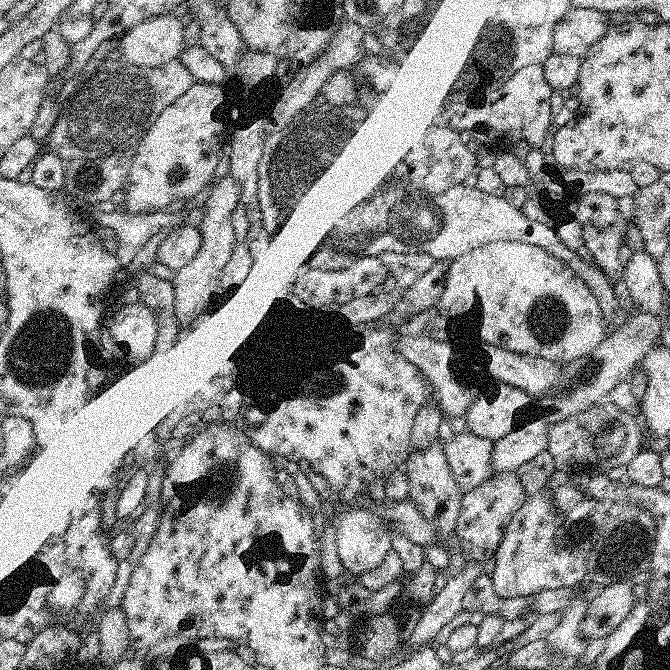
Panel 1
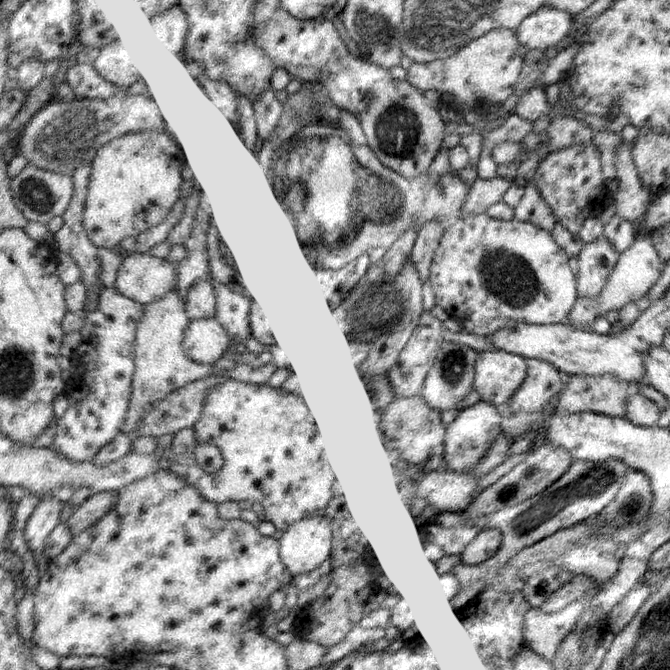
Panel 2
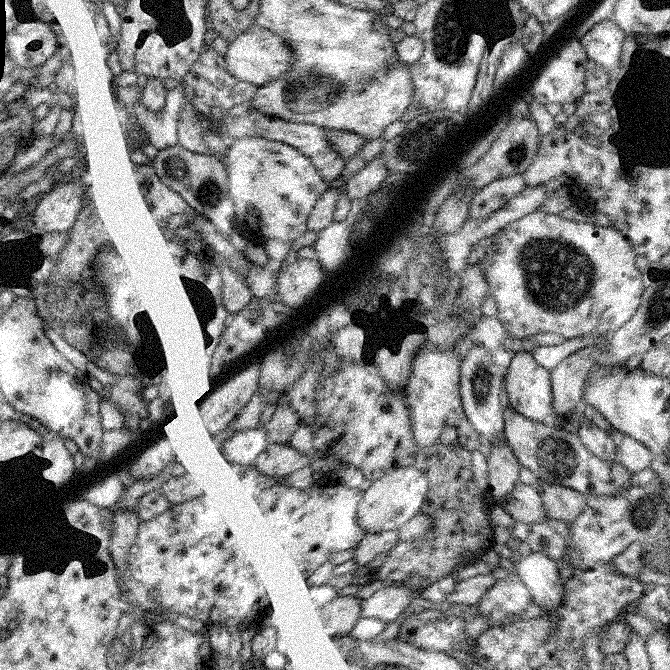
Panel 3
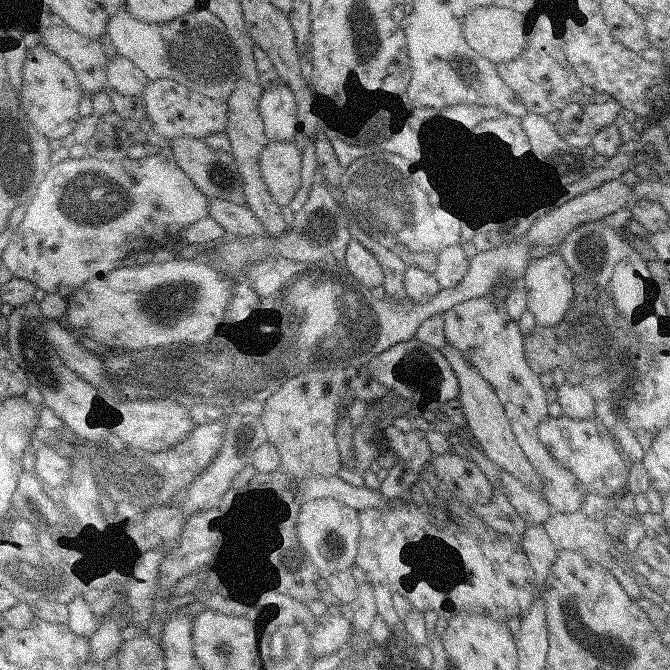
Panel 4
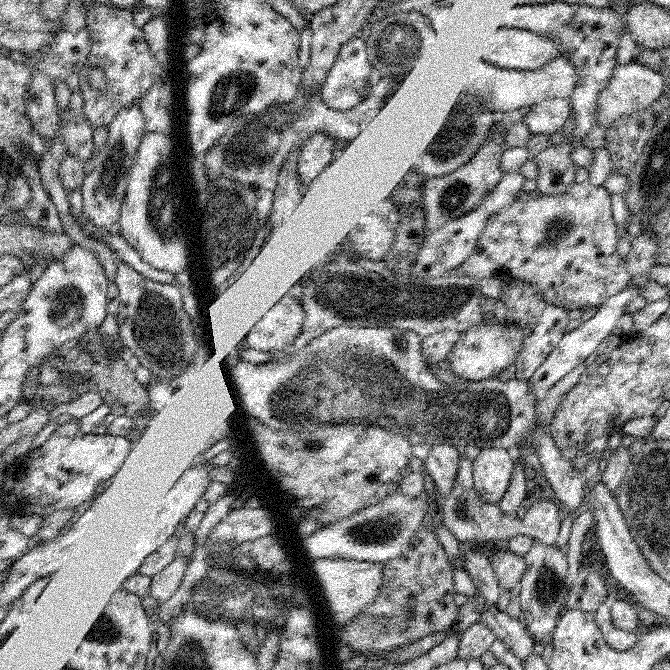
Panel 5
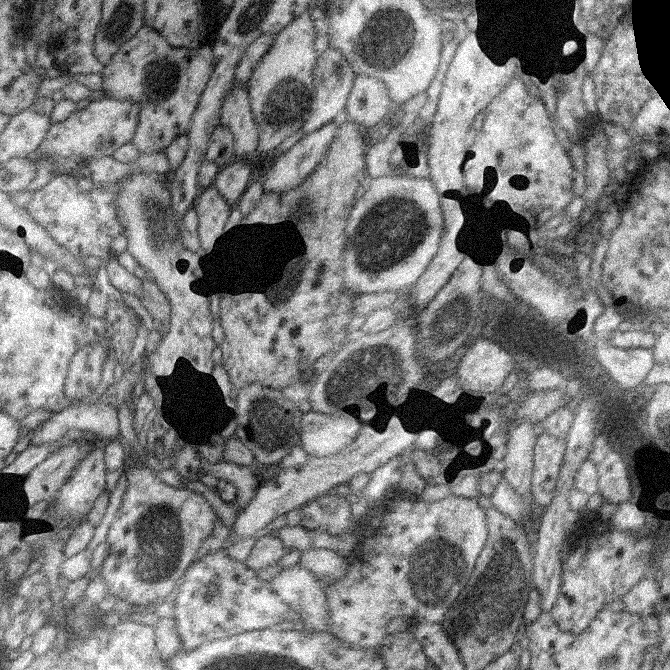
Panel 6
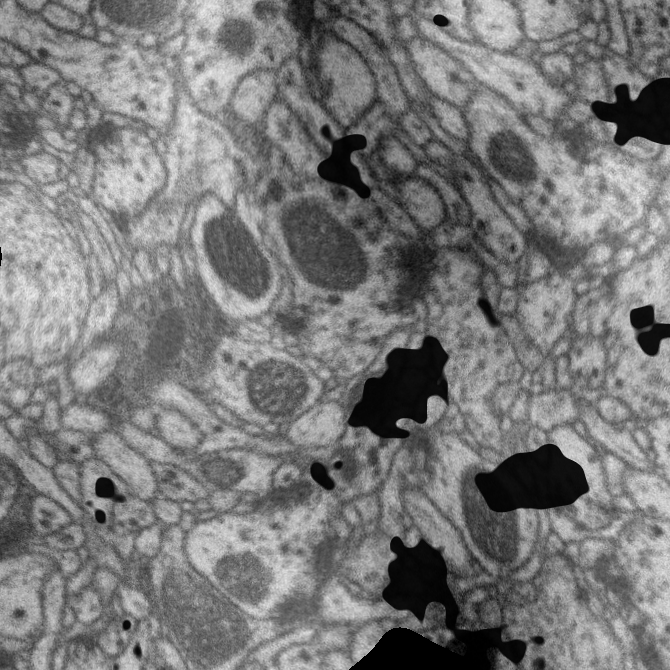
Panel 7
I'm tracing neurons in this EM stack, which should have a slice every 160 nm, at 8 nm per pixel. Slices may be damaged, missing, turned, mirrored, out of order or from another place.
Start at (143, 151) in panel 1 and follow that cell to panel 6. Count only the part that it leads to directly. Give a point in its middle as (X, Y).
(168, 86)

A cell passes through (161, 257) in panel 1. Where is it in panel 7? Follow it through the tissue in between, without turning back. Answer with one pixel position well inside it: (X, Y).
(424, 203)

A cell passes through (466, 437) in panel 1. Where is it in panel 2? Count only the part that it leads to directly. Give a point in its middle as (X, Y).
(475, 430)

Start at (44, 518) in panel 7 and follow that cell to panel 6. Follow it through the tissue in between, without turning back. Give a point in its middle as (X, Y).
(612, 478)

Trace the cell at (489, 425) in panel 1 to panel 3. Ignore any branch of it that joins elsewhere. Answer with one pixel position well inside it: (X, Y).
(528, 388)

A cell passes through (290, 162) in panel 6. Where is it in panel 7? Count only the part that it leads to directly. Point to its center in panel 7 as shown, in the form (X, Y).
(288, 137)

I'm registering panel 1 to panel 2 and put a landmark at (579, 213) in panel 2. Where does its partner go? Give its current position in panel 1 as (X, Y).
(617, 245)

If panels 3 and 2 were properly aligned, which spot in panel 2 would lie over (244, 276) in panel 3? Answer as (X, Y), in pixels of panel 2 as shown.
(93, 273)

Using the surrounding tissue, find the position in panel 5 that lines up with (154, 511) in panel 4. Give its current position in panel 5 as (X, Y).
(493, 554)

